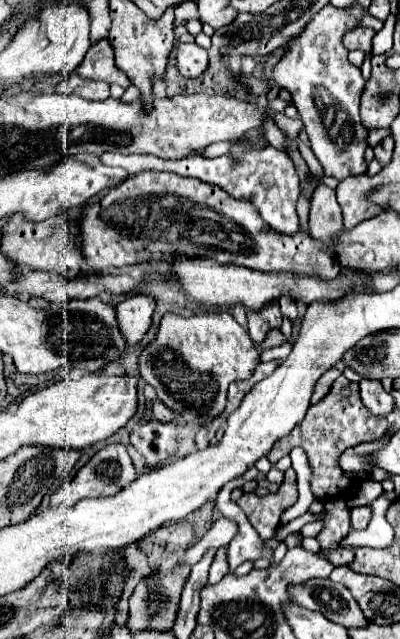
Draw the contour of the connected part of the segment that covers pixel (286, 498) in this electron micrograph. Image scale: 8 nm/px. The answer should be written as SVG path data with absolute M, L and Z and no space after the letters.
M286 472L278 492L268 496L242 494L242 498L238 500L238 506L244 510L250 524L256 528L256 532L264 540L270 540L274 536L274 530L280 524L280 516L286 508L290 508L296 502L296 498L298 498L296 478L292 472Z

